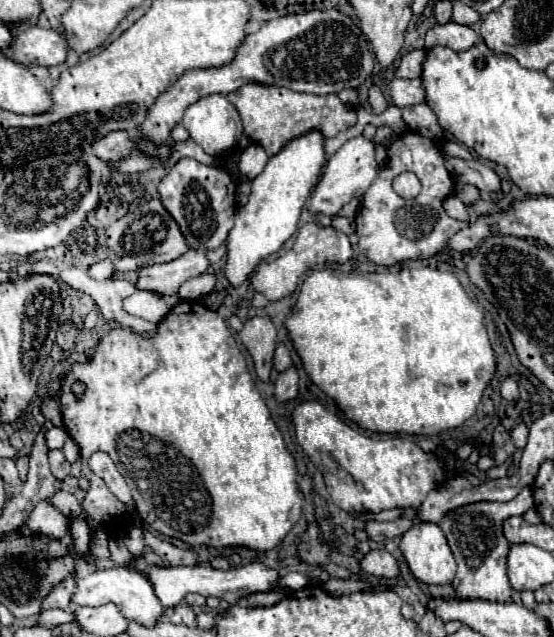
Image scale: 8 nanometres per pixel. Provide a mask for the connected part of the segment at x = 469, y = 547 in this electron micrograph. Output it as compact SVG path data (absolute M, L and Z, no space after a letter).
M525 487L515 499L507 503L497 501L479 501L469 503L445 513L445 517L437 523L447 537L447 543L455 555L459 565L457 575L453 579L453 587L457 597L461 599L487 599L487 601L509 601L511 599L511 583L507 579L507 553L509 541L503 535L503 521L511 515L525 513L533 507L531 489Z

